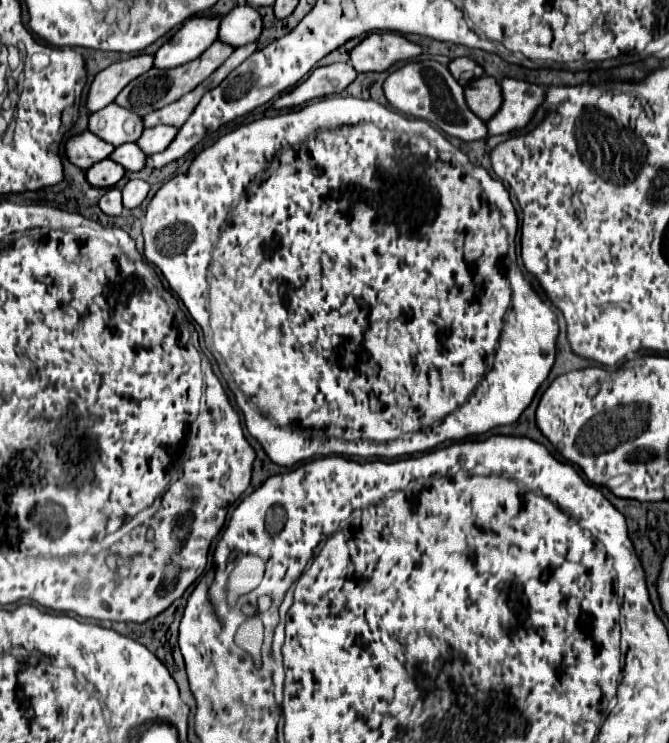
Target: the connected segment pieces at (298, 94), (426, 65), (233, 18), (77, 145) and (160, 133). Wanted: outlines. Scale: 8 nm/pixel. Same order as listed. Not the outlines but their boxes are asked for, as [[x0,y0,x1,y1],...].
[[274,63,358,109],[384,59,488,141],[218,7,262,47],[66,131,114,169],[136,125,178,155]]

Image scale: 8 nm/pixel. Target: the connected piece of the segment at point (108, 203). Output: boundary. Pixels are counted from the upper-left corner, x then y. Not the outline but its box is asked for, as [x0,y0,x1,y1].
[98,187,124,215]

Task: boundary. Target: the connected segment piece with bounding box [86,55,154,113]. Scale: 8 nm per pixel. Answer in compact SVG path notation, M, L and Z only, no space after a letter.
M136 55L126 61L112 63L104 71L100 71L94 77L88 91L88 99L86 99L88 113L96 113L106 105L110 105L132 79L140 77L152 67L152 59L154 59L152 55Z

